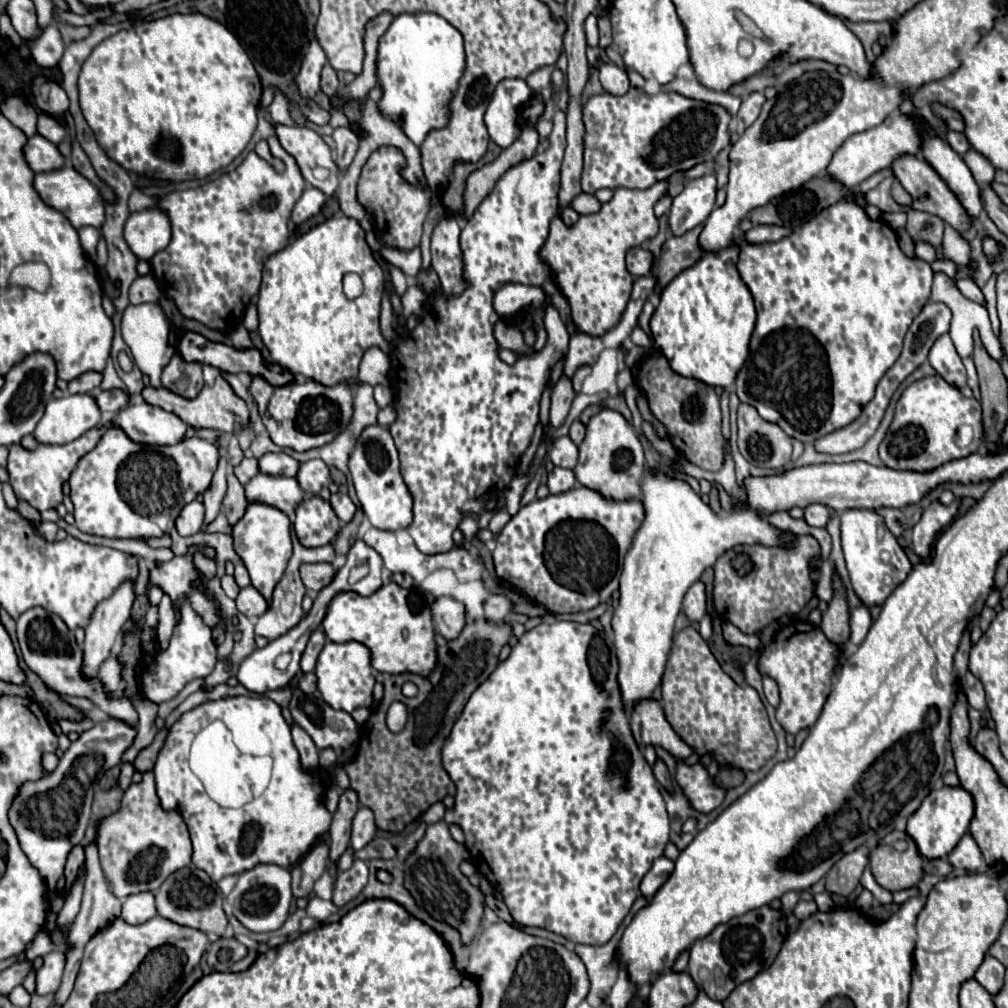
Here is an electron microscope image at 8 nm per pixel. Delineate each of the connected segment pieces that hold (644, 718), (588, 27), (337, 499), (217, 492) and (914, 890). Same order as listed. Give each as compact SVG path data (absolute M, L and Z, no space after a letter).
M642 700L640 704L634 706L634 710L630 712L630 728L640 750L644 750L646 746L662 746L676 758L686 758L682 754L694 752L674 734L656 700Z
M589 15L584 22L584 31L587 40L587 44L590 47L596 47L599 43L599 29L597 23L597 17Z
M340 492L332 494L330 504L332 504L336 516L338 516L342 522L350 522L350 520L352 520L352 516L354 516L354 512L356 512L356 506L354 506L354 502L350 500L348 494L340 494Z
M226 456L220 458L214 480L212 480L210 488L204 492L204 506L206 506L204 524L210 524L212 520L216 520L220 506L222 506L222 500L224 500L224 494L226 494Z
M912 887L909 889L900 890L900 891L895 892L893 895L894 895L893 902L898 905L904 903L906 900L908 900L909 898L914 897L914 896L920 897L923 900L926 899L926 897L923 897L920 894L917 887Z

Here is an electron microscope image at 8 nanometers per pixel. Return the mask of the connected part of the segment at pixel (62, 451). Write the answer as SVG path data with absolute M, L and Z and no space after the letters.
M100 424L88 430L86 434L82 434L78 440L72 440L68 444L38 444L36 450L26 450L20 444L10 446L8 474L10 474L10 486L14 488L18 500L26 500L30 506L34 506L40 512L62 504L64 482L68 482L72 470L76 468L76 462L80 462L80 458L88 454L88 450L96 448L96 442L100 442L104 430L106 430L106 424Z

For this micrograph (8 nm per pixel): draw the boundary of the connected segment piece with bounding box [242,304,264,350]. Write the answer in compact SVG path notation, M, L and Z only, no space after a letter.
M248 305L248 308L246 308L246 314L244 314L244 322L242 322L242 324L248 328L254 346L256 346L258 350L262 350L264 344L262 344L262 340L260 340L260 336L258 336L258 313L256 305Z

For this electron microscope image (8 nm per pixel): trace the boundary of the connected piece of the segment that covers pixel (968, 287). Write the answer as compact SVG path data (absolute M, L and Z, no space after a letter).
M960 279L956 282L956 285L966 298L985 306L982 291L972 280Z

